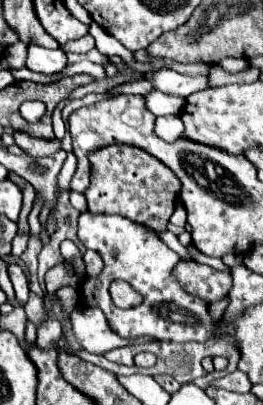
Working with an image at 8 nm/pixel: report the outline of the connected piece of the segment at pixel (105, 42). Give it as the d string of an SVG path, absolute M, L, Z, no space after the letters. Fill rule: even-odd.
M90 23L90 35L96 39L96 49L104 55L118 55L122 57L124 63L134 63L134 53L124 49L124 45L120 41L116 41L114 37L110 37L110 33L106 33L98 23Z

